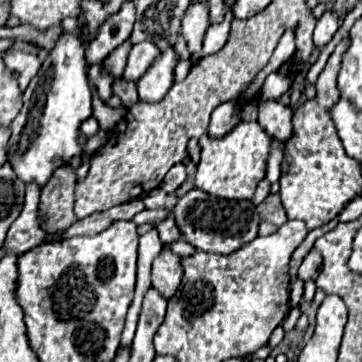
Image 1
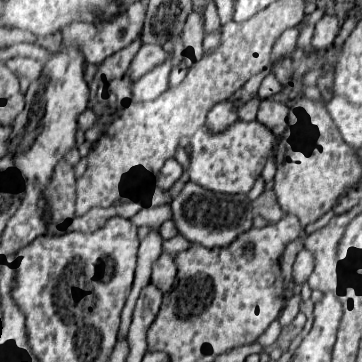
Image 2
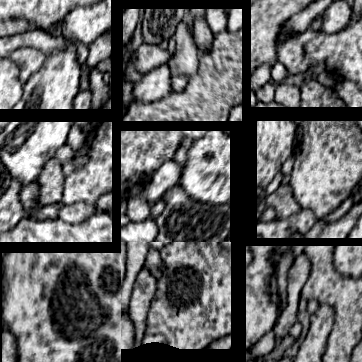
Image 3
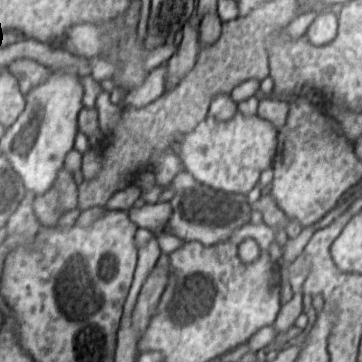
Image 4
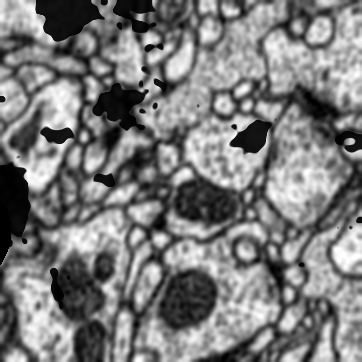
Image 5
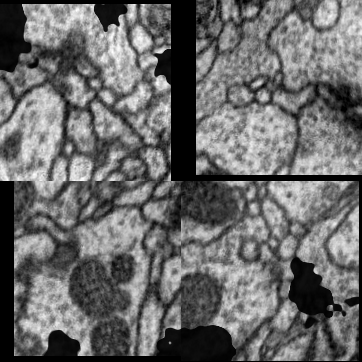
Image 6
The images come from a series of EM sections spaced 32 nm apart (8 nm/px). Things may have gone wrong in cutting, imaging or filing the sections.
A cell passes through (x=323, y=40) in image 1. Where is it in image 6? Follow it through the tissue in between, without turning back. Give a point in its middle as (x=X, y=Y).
(x=326, y=13)

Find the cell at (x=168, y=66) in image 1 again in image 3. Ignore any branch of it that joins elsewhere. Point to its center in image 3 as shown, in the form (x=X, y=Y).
(x=155, y=85)

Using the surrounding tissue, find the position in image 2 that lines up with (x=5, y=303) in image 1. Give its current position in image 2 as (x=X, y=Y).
(x=8, y=307)

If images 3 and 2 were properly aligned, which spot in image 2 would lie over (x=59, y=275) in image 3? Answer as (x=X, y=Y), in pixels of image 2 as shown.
(x=63, y=264)

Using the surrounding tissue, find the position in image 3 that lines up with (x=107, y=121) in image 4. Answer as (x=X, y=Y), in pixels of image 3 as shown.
(x=101, y=100)

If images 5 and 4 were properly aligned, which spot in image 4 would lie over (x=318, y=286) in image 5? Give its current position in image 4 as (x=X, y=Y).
(x=315, y=284)

